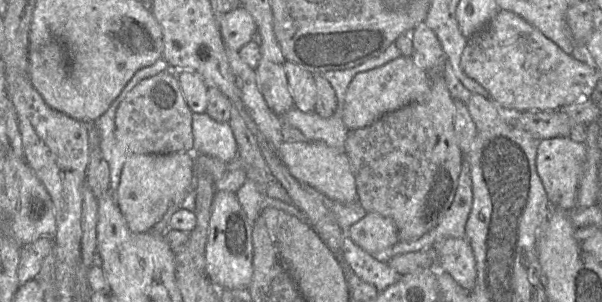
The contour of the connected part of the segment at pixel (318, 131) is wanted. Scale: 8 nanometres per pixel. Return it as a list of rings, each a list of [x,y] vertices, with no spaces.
[[[294,106],[279,117],[285,126],[298,129],[306,140],[344,150],[350,130],[343,123],[343,109],[337,108],[331,117],[323,118],[315,111],[303,112]]]

